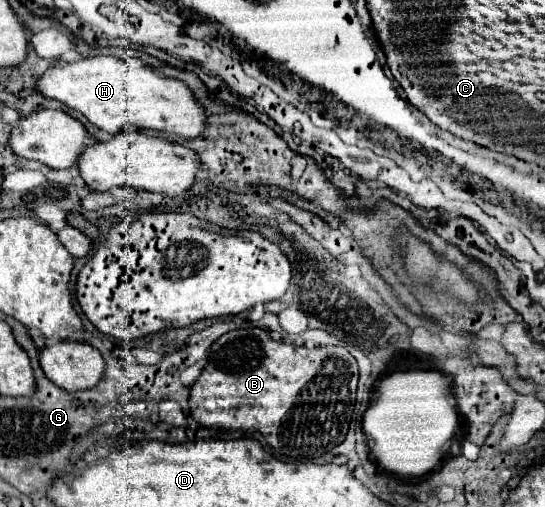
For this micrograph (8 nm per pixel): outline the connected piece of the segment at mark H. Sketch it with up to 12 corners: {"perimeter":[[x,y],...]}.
{"perimeter":[[139,58],[59,62],[47,98],[107,134],[191,140],[207,112]]}

